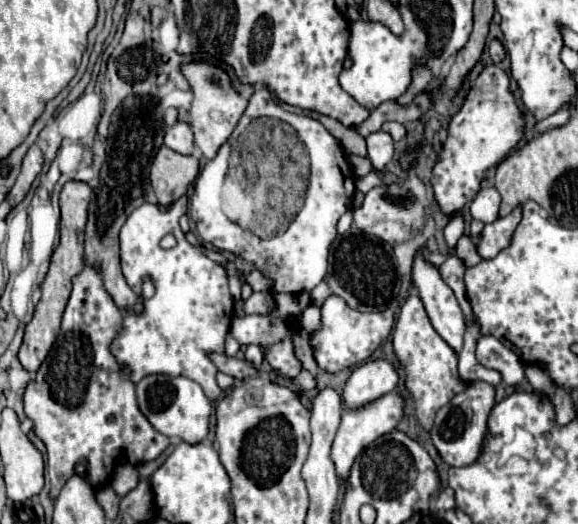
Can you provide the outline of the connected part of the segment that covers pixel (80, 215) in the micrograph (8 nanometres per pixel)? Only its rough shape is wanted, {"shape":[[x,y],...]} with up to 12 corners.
{"shape":[[93,189],[61,191],[61,243],[25,325],[19,361],[37,371],[83,271],[83,227]]}

